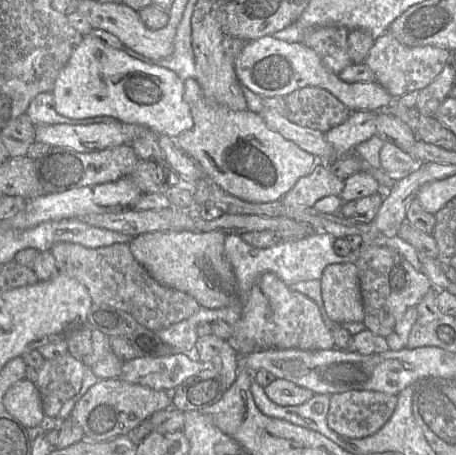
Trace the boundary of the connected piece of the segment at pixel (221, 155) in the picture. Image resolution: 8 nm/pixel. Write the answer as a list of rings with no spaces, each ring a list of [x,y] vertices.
[[[196,78],[184,81],[184,100],[190,107],[194,126],[179,134],[175,142],[202,170],[202,177],[241,200],[250,203],[280,200],[320,161],[270,129],[259,113],[234,111],[207,99]]]

